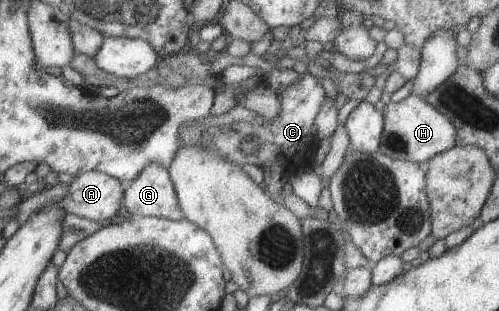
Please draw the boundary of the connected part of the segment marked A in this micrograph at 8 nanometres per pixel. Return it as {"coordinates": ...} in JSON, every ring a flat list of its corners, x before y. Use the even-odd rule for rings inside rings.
{"coordinates":[[88,170,73,178,71,183,67,185,66,195,57,205,64,212,64,215,76,214,104,225,115,220,121,207,123,188,124,183,119,179,99,171]]}

